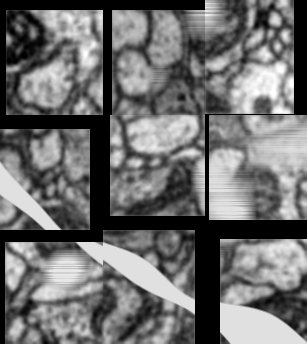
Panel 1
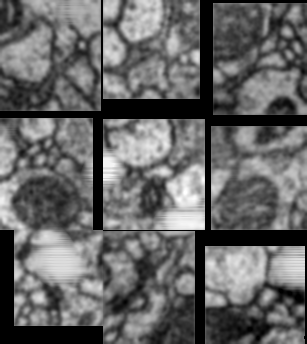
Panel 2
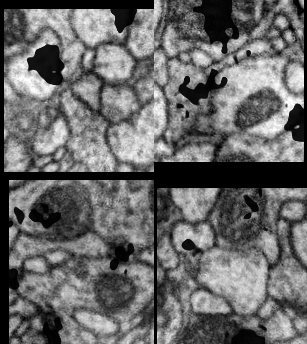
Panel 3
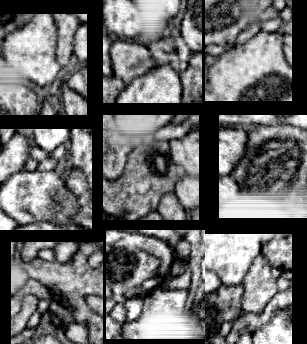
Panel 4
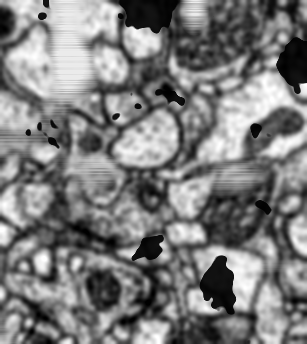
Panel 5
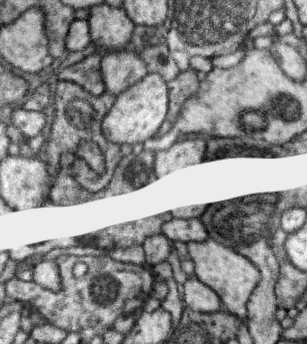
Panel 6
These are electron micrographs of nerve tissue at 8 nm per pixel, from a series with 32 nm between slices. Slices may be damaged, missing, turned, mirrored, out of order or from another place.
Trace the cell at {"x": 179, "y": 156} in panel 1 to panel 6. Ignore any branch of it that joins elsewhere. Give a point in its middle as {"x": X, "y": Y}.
{"x": 260, "y": 102}

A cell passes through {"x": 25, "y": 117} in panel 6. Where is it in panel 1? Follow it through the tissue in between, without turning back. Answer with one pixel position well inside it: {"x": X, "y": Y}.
{"x": 45, "y": 153}

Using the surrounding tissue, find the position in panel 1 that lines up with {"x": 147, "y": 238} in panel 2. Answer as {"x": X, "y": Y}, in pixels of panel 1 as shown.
{"x": 165, "y": 244}

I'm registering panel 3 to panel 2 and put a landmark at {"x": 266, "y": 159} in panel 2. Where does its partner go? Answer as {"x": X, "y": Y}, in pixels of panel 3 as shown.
{"x": 247, "y": 139}

